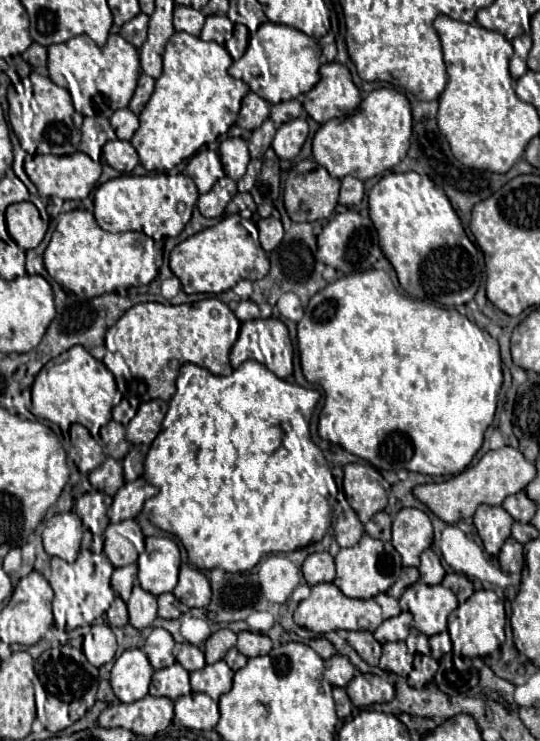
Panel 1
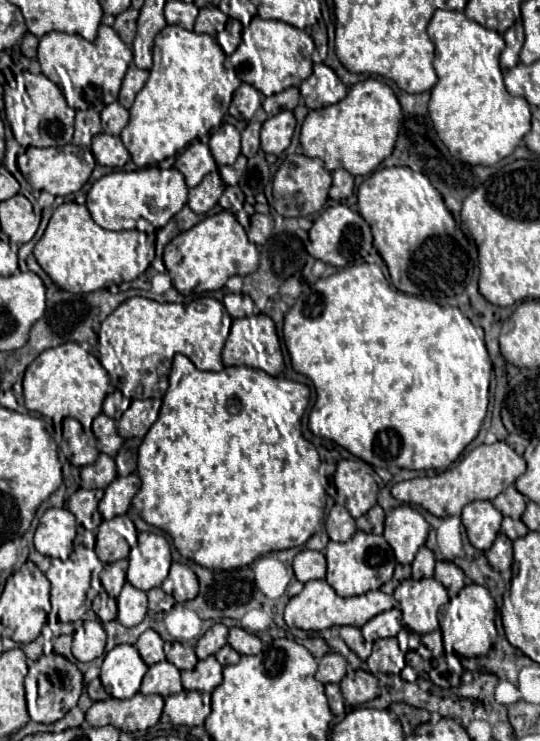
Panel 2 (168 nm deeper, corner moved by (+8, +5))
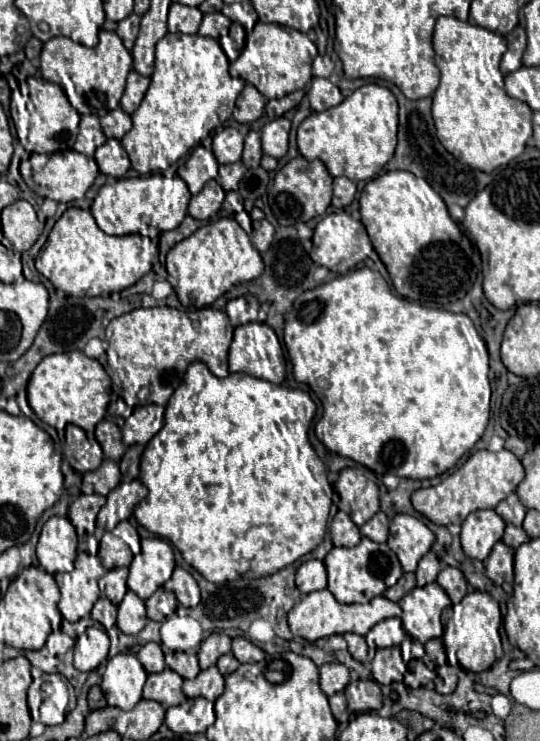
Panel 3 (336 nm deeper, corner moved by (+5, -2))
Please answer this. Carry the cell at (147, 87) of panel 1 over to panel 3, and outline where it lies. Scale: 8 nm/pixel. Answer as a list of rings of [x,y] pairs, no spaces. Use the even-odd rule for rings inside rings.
[[[130,71],[128,83],[126,83],[126,91],[124,91],[122,101],[120,101],[122,111],[132,113],[140,105],[140,101],[144,99],[144,93],[146,93],[148,85],[150,85],[150,79],[148,77],[142,77],[136,71]]]

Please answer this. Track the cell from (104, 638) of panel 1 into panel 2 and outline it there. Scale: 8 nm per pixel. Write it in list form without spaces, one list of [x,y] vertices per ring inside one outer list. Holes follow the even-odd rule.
[[[99,620],[83,622],[73,636],[73,656],[79,662],[91,662],[105,654],[105,630]]]

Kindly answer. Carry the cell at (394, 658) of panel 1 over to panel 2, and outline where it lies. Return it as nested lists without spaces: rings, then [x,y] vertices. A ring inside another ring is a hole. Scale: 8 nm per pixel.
[[[395,638],[377,640],[373,644],[371,656],[367,658],[367,666],[369,666],[369,672],[373,672],[373,674],[377,674],[377,672],[399,674],[401,668],[405,666],[405,662],[403,662],[401,650],[397,650],[397,646],[395,646]]]

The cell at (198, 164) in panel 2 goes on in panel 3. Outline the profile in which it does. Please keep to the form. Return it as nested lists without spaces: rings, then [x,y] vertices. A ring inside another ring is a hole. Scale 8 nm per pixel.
[[[198,145],[198,147],[194,147],[194,151],[186,159],[186,163],[178,167],[178,175],[186,181],[190,193],[196,195],[204,187],[206,181],[216,179],[218,161],[210,149],[206,149],[204,145]]]

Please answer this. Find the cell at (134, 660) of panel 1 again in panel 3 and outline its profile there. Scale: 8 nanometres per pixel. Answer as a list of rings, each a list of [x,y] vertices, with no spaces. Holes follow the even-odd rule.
[[[122,653],[110,657],[102,673],[102,693],[108,705],[118,709],[132,709],[142,699],[146,671],[136,655]]]

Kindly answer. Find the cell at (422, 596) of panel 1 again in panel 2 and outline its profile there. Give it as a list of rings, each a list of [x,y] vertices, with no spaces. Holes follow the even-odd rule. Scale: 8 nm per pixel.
[[[433,578],[403,580],[393,596],[403,612],[403,622],[417,634],[437,630],[439,608],[449,602],[445,586]]]

